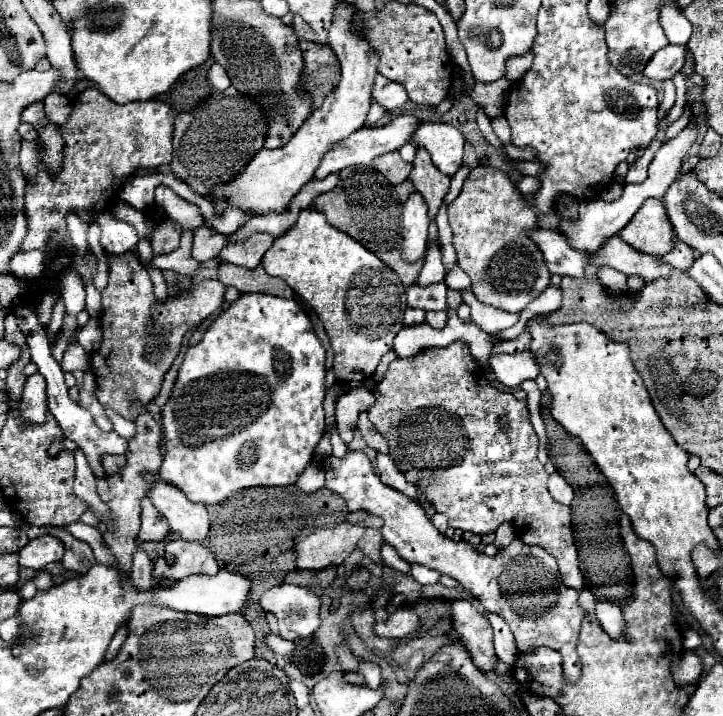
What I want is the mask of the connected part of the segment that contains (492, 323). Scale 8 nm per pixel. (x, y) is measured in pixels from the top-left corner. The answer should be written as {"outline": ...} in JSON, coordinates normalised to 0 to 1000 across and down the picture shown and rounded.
{"outline":[[[636,405],[636,411],[639,411],[642,425],[647,422],[647,427],[653,433],[653,447],[664,458],[669,458],[669,464],[692,464],[692,461],[700,461],[716,450],[716,439],[705,439],[705,436],[664,425],[658,416],[645,419],[645,413],[653,413],[650,405]]]}

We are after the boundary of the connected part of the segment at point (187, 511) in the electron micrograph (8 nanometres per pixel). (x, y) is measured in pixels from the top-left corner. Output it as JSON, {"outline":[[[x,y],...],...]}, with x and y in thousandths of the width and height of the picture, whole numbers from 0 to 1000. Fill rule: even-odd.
{"outline":[[[224,670],[210,679],[205,696],[232,723],[238,743],[254,749],[254,754],[271,757],[282,757],[288,751],[290,726],[282,704],[268,704],[257,698],[257,693],[246,682]]]}

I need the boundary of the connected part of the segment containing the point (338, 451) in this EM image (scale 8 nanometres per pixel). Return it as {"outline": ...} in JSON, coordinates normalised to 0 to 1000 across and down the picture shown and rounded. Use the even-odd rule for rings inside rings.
{"outline":[[[465,592],[459,595],[459,603],[456,603],[456,617],[459,617],[459,634],[465,637],[465,640],[473,640],[476,634],[479,634],[479,628],[481,628],[481,623],[470,615],[470,609],[465,606]]]}

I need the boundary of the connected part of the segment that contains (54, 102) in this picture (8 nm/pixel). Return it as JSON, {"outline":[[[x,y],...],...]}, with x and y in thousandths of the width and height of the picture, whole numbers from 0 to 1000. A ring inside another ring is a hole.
{"outline":[[[77,128],[75,131],[66,131],[61,137],[61,148],[64,148],[64,162],[72,170],[77,170],[83,176],[94,173],[94,162],[100,156],[100,145],[97,145],[97,140],[91,134],[83,134]]]}

